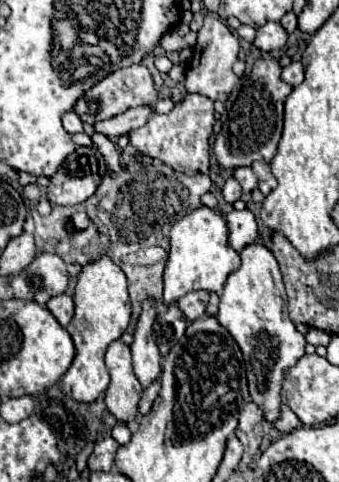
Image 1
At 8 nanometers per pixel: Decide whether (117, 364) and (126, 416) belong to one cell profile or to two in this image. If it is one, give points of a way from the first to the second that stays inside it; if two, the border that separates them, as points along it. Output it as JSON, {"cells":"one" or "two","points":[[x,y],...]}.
{"cells":"one","points":[[117,387]]}

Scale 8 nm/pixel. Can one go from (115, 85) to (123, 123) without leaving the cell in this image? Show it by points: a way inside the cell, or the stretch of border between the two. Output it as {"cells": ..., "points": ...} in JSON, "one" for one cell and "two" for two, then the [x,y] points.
{"cells":"two","points":[[93,125],[96,122],[114,118],[114,116],[118,116],[118,114],[122,114],[122,112],[132,108],[153,106]]}

